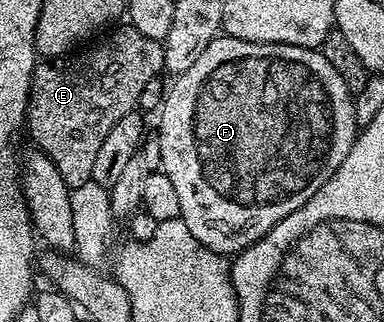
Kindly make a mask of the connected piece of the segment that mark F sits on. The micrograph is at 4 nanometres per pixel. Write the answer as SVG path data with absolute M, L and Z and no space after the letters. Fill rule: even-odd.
M219 35L209 43L206 51L199 55L194 65L172 82L174 83L167 90L163 106L158 113L162 171L176 188L180 208L179 220L184 221L186 227L190 227L190 235L194 235L198 243L221 255L241 253L243 249L265 237L278 222L286 219L286 215L298 211L298 207L307 203L326 183L326 179L330 179L330 175L338 171L342 159L346 159L350 147L358 136L358 126L352 106L354 94L346 87L342 75L338 75L334 66L324 58L323 52L316 49L303 49L297 45L264 45L261 41L243 41L237 37Z

